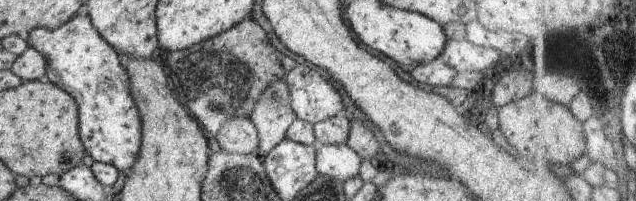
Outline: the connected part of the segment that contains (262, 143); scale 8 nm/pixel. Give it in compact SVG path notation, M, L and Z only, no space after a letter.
M284 77L269 82L257 101L249 118L259 134L256 153L262 158L286 138L287 130L296 120L296 115L291 109L289 87Z

